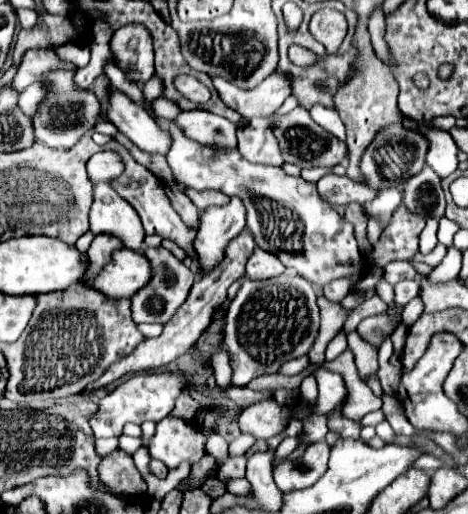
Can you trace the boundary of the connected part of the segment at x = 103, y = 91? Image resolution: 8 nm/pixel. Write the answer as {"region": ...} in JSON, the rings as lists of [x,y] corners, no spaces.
{"region":[[[102,73],[102,75],[98,75],[98,77],[94,79],[92,91],[94,91],[96,99],[98,99],[98,101],[100,101],[100,105],[102,105],[102,113],[100,113],[100,117],[106,121],[106,119],[108,119],[106,109],[108,109],[108,97],[110,97],[110,81],[108,81],[108,77],[106,77],[104,73]]]}

